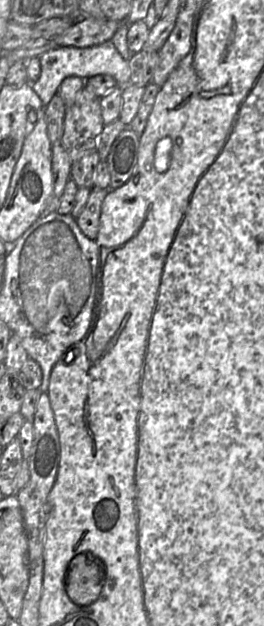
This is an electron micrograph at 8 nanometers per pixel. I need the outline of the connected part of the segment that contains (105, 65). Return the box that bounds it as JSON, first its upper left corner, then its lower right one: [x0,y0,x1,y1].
[30,40,131,107]

